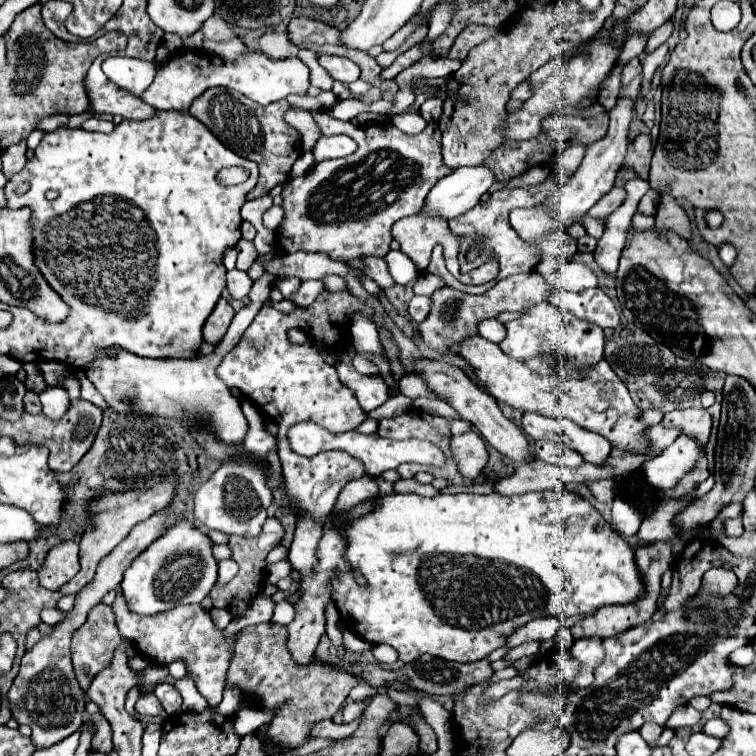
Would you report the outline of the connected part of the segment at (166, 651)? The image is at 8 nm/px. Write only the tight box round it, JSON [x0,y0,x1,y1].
[111,592,237,707]

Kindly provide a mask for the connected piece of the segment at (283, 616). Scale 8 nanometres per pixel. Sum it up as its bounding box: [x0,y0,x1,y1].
[273,600,295,624]

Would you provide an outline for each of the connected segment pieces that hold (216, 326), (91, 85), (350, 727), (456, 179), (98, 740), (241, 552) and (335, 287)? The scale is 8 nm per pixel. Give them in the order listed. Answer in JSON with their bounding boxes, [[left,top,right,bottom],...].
[[203,298,235,346],[85,54,157,120],[309,718,361,742],[421,166,495,220],[85,714,113,754],[211,518,283,618],[321,274,345,292]]

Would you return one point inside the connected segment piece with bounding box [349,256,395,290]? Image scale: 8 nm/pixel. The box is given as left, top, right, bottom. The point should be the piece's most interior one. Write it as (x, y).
(375, 268)

